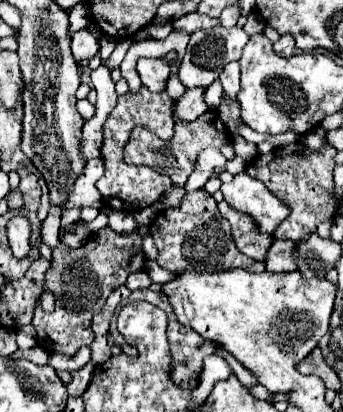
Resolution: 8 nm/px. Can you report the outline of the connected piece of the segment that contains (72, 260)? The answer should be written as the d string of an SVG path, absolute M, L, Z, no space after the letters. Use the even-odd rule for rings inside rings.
M106 226L92 234L80 248L70 248L64 244L54 246L52 266L44 278L44 292L52 292L56 296L56 306L52 312L44 312L40 300L36 302L32 326L36 328L38 346L66 356L74 356L82 346L90 346L94 342L94 332L90 326L92 316L104 306L114 288L122 286L132 272L144 268L144 260L146 254L142 250L138 230L132 234L118 234Z

